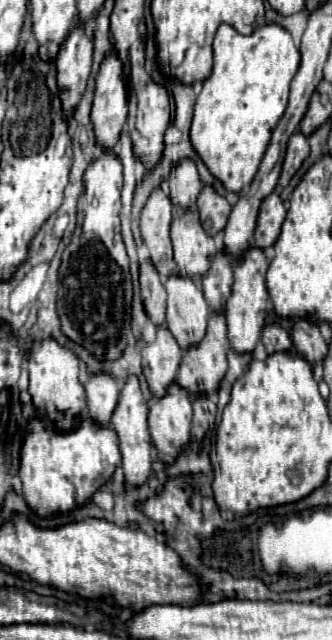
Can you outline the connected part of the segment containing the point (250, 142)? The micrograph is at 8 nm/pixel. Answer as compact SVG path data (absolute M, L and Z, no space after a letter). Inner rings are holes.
M277 23L263 25L261 29L255 29L251 35L241 35L231 25L221 25L217 29L213 41L213 71L209 79L205 79L203 91L197 97L189 139L197 155L203 159L205 167L213 173L213 177L217 177L223 183L227 191L239 193L253 181L259 163L265 155L265 149L269 145L271 131L285 113L289 99L289 85L299 69L299 61L301 55L289 31L285 31Z

